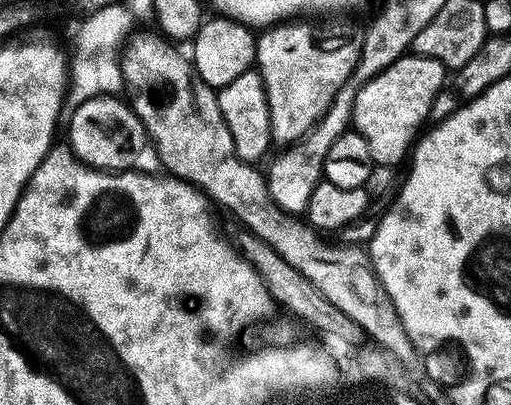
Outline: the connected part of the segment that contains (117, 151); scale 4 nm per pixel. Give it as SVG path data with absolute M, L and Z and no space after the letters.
M104 93L84 100L84 104L69 111L71 114L68 145L85 166L95 166L97 170L111 172L128 170L137 167L138 157L148 150L146 125L138 119L133 105L129 101L121 102L120 99L121 97Z

